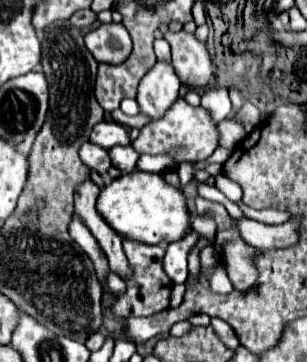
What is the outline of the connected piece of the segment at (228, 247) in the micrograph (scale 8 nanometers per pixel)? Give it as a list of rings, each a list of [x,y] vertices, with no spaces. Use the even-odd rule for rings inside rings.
[[[197,196],[195,210],[198,216],[210,216],[216,222],[216,248],[228,268],[228,276],[236,288],[250,290],[258,280],[258,268],[254,264],[256,248],[248,246],[238,232],[236,220],[218,202],[210,202]]]

